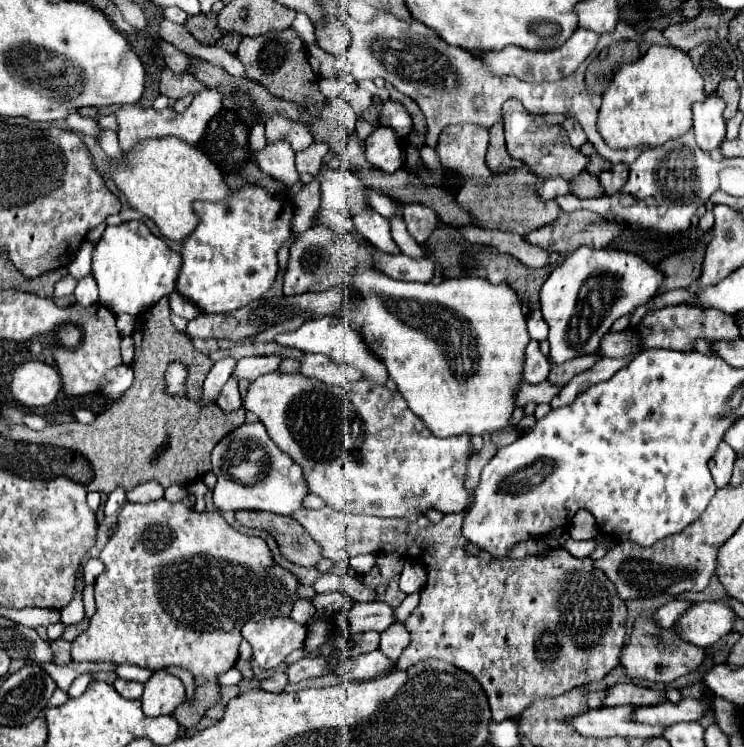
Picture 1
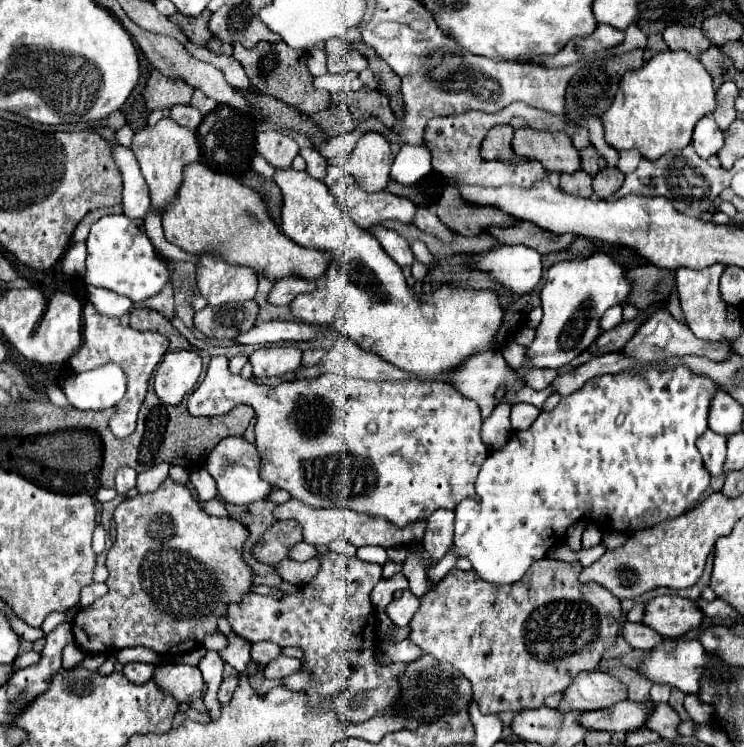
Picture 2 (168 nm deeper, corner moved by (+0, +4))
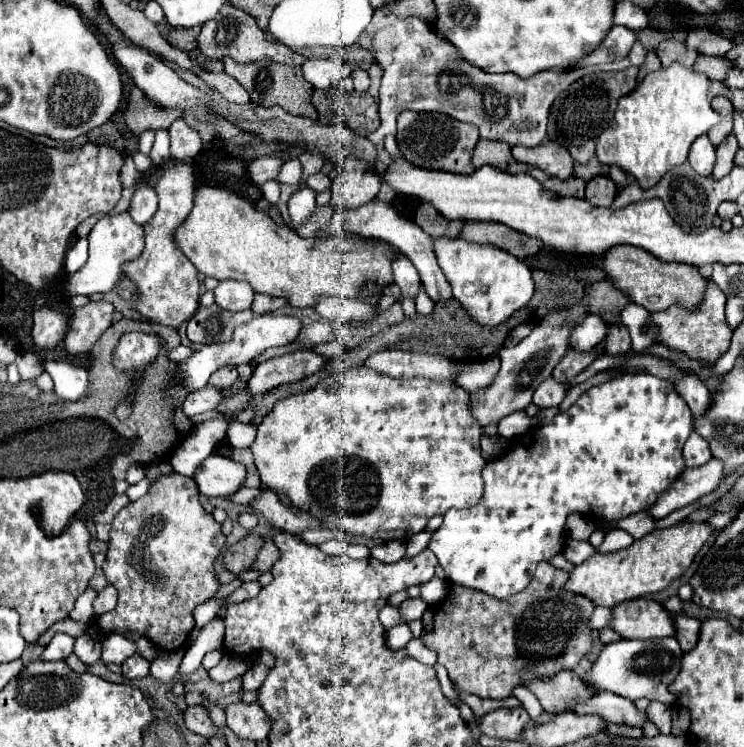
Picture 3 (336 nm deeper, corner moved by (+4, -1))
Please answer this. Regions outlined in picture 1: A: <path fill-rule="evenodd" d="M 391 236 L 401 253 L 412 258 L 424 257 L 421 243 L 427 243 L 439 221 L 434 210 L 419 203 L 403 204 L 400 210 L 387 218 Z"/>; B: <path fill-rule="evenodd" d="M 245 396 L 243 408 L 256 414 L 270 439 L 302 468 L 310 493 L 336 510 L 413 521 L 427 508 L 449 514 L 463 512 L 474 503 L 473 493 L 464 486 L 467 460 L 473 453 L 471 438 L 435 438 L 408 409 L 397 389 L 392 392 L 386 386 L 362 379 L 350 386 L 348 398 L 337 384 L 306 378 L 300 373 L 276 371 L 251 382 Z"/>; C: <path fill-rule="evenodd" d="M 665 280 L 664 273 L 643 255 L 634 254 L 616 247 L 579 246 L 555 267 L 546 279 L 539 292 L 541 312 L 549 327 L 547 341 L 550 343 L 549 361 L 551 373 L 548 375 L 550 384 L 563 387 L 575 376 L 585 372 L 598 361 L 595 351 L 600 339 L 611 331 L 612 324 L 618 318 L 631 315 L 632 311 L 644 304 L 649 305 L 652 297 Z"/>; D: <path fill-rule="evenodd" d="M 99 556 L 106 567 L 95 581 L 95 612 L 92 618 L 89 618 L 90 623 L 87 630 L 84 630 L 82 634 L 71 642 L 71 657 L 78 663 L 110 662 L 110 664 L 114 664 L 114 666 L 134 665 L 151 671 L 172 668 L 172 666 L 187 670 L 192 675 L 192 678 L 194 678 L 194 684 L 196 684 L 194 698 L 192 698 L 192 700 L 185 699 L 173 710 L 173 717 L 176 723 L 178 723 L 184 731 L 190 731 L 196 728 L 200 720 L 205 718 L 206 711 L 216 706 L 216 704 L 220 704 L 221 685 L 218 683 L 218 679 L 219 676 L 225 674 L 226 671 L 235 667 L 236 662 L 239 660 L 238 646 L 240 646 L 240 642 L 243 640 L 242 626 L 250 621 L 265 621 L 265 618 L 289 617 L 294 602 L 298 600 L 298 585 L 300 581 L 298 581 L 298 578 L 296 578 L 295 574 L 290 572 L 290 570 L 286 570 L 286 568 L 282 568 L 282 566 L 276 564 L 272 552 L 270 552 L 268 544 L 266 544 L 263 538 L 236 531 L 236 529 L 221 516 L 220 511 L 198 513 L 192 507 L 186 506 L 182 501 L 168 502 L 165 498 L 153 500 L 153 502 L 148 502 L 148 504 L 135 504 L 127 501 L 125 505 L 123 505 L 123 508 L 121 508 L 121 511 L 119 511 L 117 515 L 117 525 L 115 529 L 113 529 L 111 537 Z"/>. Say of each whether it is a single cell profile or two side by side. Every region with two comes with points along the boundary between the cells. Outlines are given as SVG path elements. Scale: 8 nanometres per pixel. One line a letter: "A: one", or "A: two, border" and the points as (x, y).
A: two, border (401, 211), (407, 232), (418, 245)
B: one
C: two, border (594, 354), (590, 353), (574, 357), (561, 363), (551, 363)
D: one

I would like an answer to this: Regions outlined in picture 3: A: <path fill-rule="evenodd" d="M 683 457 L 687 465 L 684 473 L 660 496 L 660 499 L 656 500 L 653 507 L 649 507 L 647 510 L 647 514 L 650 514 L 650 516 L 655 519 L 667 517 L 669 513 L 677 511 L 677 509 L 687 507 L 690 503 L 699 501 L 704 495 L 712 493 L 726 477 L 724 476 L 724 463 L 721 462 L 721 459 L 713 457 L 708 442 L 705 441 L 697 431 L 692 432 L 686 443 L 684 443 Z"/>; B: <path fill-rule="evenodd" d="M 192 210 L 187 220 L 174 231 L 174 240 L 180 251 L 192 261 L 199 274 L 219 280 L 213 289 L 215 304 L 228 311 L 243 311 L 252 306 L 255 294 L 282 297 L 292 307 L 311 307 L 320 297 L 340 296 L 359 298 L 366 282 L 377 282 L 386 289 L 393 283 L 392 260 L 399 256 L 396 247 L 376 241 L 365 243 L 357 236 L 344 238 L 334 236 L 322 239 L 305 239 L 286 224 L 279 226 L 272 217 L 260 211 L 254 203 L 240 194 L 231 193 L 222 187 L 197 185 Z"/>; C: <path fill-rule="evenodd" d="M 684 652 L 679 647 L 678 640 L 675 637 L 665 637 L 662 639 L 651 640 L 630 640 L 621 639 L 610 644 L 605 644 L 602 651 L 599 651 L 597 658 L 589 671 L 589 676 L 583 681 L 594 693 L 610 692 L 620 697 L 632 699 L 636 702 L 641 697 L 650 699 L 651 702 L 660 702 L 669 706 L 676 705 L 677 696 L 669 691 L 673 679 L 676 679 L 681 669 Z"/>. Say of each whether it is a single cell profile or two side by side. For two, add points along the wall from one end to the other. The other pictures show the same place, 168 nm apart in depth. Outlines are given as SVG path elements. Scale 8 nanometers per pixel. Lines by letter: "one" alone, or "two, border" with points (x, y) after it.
A: two, border (713, 457), (700, 466), (687, 468)
B: two, border (219, 280), (224, 278), (243, 280), (255, 293)
C: one

